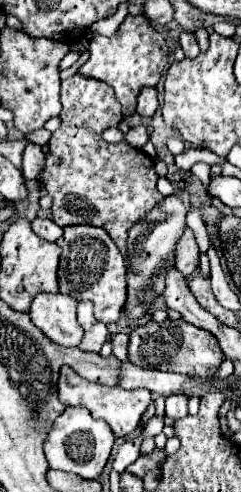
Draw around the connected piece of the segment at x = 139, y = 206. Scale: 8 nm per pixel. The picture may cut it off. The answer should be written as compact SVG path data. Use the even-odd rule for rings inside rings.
M73 74L69 80L61 82L61 126L53 132L49 140L49 154L45 154L45 164L39 174L39 182L45 186L47 194L53 198L53 222L57 222L61 228L73 226L73 224L91 224L91 226L101 226L107 230L111 240L119 246L119 252L123 254L125 260L129 260L127 252L127 234L129 230L143 222L147 212L151 212L157 204L163 202L163 194L157 190L157 172L155 164L149 156L141 156L137 148L119 146L119 144L107 144L101 134L109 126L117 126L123 118L121 104L117 102L113 88L107 86L101 80L83 76L83 74Z

